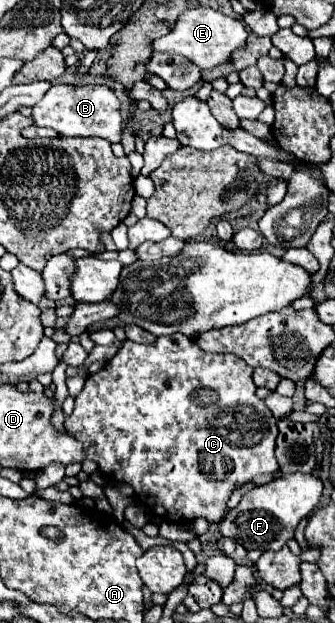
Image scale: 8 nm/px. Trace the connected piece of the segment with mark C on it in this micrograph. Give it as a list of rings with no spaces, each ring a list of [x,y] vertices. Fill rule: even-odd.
[[[172,333],[168,337],[156,339],[152,345],[138,345],[132,341],[124,341],[124,345],[116,351],[116,355],[106,363],[106,367],[94,375],[90,375],[84,383],[84,389],[76,397],[74,403],[74,413],[64,421],[64,427],[76,441],[80,441],[88,453],[88,459],[98,463],[100,473],[118,483],[126,483],[134,489],[136,497],[148,505],[148,509],[166,521],[172,523],[184,523],[184,521],[194,521],[198,517],[204,517],[210,525],[218,525],[224,519],[224,513],[228,513],[228,499],[232,491],[248,481],[252,481],[258,475],[272,475],[278,469],[278,461],[274,457],[274,441],[278,435],[276,423],[278,419],[272,417],[270,409],[264,405],[262,399],[254,395],[256,385],[252,381],[252,367],[244,365],[240,357],[232,355],[222,355],[222,353],[204,353],[192,337],[184,337],[182,333]]]

